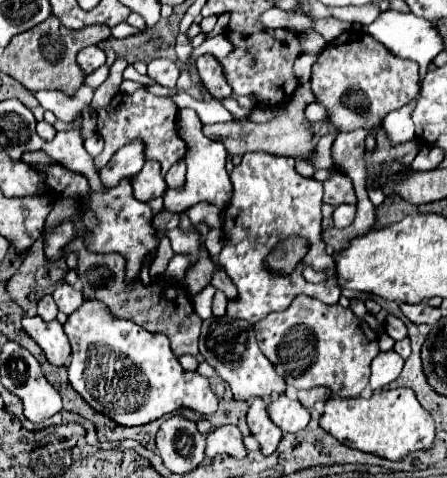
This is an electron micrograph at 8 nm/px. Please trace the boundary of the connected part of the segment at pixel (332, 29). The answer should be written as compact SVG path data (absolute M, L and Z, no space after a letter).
M310 17L312 21L312 29L318 31L326 41L332 41L338 33L342 31L348 31L352 25L350 23L344 23L340 19L334 19L334 17L326 17L326 19L316 19L316 17Z

